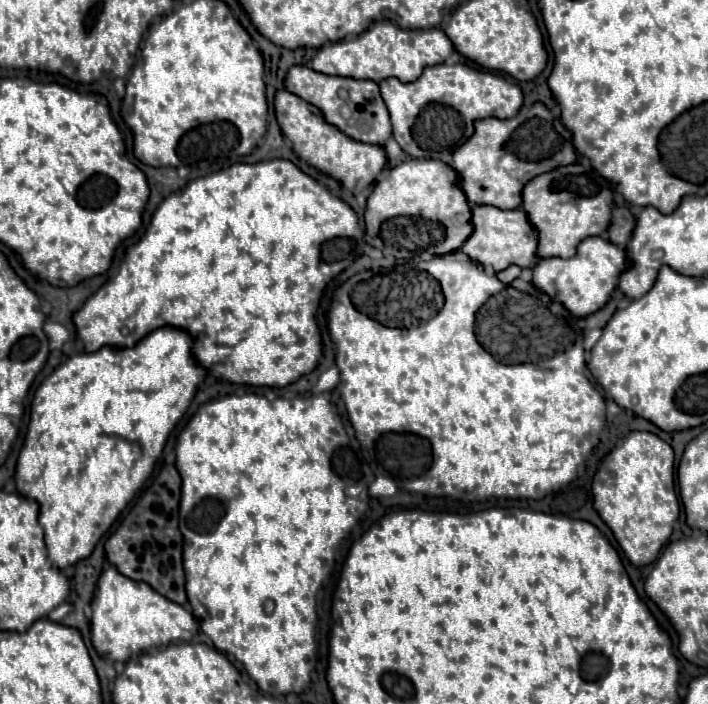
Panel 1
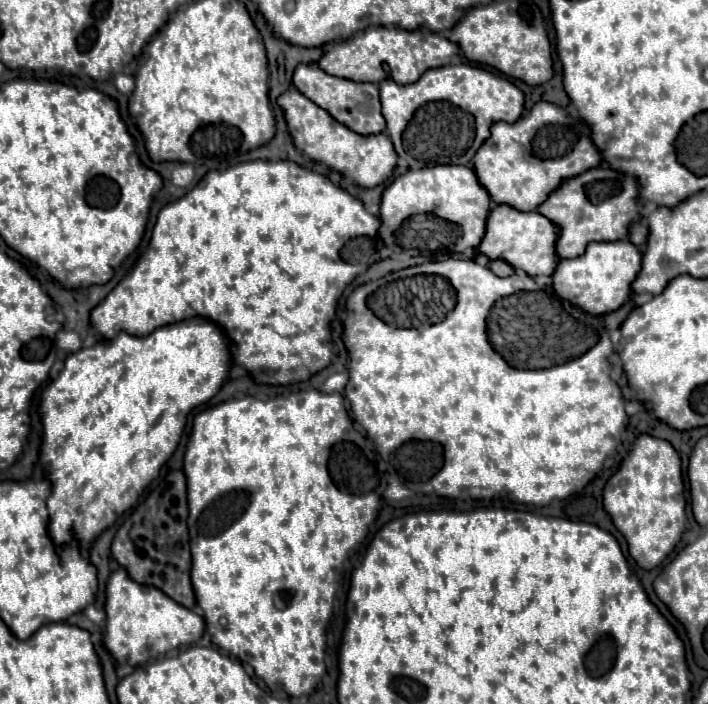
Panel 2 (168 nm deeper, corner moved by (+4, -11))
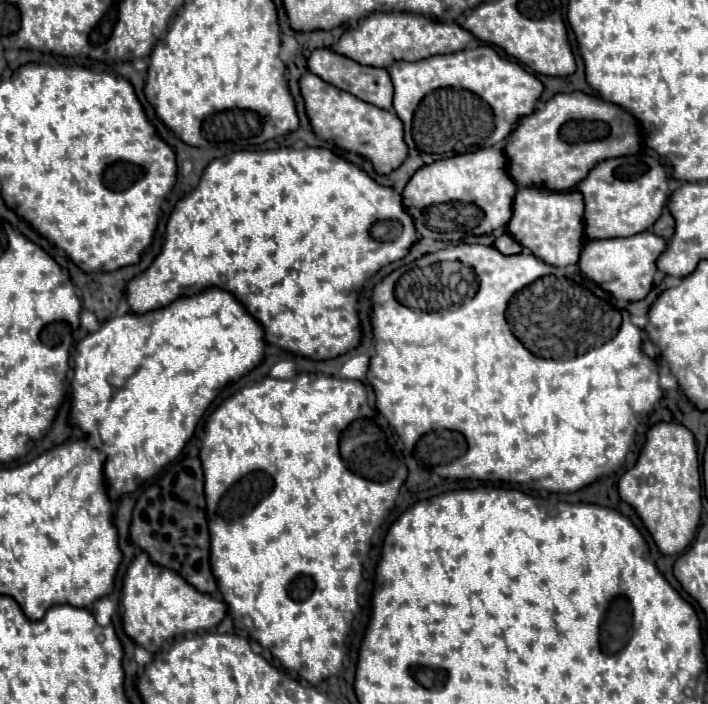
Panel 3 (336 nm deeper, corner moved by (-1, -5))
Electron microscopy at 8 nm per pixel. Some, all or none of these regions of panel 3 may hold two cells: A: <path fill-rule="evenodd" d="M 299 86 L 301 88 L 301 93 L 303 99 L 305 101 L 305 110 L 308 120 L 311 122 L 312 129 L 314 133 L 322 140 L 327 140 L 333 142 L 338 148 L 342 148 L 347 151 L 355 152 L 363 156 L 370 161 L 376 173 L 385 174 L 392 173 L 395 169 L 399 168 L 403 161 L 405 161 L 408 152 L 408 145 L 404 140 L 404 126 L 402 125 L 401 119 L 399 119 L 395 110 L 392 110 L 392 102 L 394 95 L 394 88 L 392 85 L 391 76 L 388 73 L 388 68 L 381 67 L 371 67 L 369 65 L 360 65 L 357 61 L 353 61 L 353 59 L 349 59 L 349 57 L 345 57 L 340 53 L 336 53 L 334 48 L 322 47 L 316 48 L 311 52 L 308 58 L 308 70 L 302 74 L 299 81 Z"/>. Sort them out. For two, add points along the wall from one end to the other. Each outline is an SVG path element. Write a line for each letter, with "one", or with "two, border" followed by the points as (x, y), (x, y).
A: two, border (307, 70), (358, 98), (391, 110)

